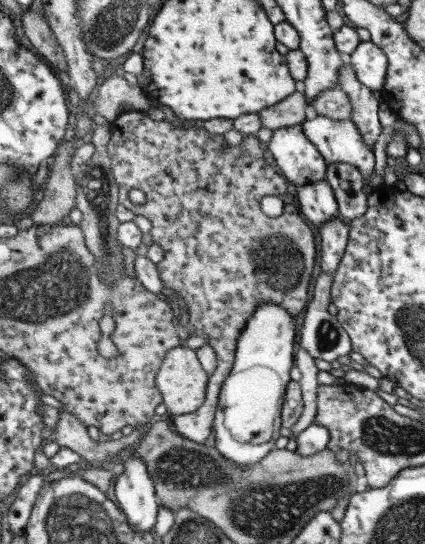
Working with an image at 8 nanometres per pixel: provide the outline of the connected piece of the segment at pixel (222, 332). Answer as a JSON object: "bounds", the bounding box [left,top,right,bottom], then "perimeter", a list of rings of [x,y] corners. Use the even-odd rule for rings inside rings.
{"bounds":[106,110,315,444],"perimeter":[[[139,110],[121,111],[109,127],[106,152],[118,190],[118,203],[150,223],[151,241],[159,244],[163,251],[162,260],[155,265],[157,276],[163,288],[173,290],[185,301],[189,324],[207,336],[205,342],[213,349],[217,359],[213,374],[208,376],[204,399],[199,408],[189,415],[169,417],[178,435],[201,444],[211,434],[214,414],[220,407],[218,394],[222,382],[231,371],[238,337],[257,305],[273,303],[293,317],[302,313],[307,305],[307,286],[315,266],[313,232],[305,224],[298,208],[290,202],[283,202],[282,212],[275,218],[269,218],[259,209],[259,200],[263,196],[286,194],[287,186],[286,179],[275,173],[263,159],[256,134],[242,135],[239,144],[228,145],[223,136],[207,132],[203,127],[197,128],[191,124],[187,128],[180,128],[165,119],[153,121]],[[132,188],[144,194],[142,203],[131,204],[127,193]]]}

